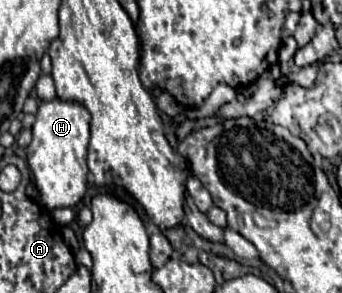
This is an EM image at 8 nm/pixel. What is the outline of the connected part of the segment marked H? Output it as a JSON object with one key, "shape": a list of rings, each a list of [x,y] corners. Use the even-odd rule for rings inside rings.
{"shape":[[[40,102],[36,122],[32,126],[32,142],[28,146],[28,166],[40,194],[40,204],[48,210],[72,208],[86,194],[86,154],[90,142],[90,112],[78,102]]]}

